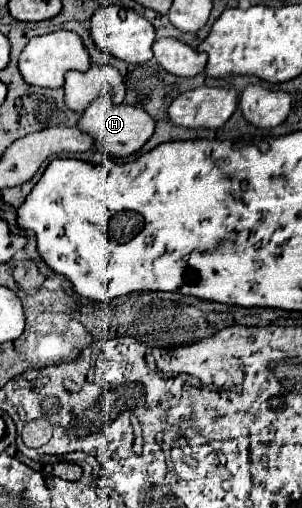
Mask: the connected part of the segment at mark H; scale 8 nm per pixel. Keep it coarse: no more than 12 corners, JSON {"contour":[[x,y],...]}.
{"contour":[[97,98],[79,128],[125,158],[143,148],[155,120],[141,108]]}

